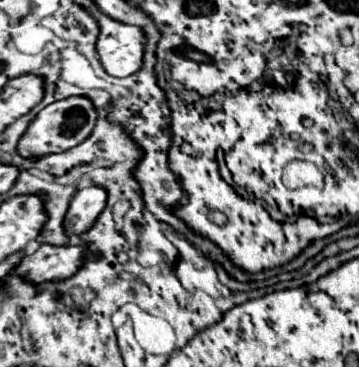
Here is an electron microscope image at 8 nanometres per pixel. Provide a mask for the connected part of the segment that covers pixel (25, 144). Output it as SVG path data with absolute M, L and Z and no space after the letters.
M69 96L69 98L57 100L49 106L45 106L35 116L35 120L29 124L29 130L25 132L25 138L21 138L17 150L19 150L19 154L23 154L27 158L27 156L41 156L41 154L51 154L51 152L61 152L61 150L73 148L91 134L95 120L97 120L97 110L87 96Z

